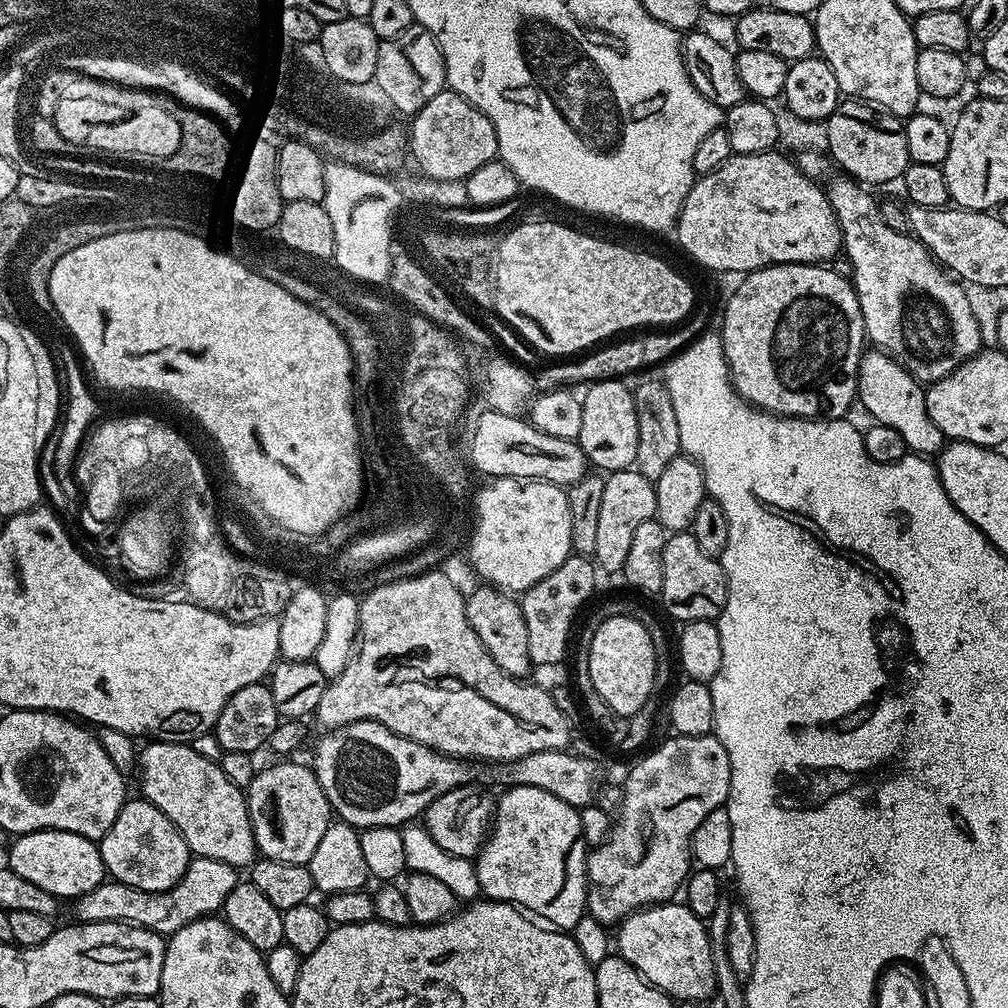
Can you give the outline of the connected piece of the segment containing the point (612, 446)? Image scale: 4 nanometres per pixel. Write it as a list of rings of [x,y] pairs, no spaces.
[[[623,379],[589,383],[582,404],[582,430],[578,443],[589,465],[604,474],[633,467],[638,454],[638,414],[634,410],[633,389],[624,384]]]

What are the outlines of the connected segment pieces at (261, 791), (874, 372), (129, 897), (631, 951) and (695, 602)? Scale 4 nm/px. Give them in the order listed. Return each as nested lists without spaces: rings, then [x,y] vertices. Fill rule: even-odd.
[[[276,762],[269,768],[261,767],[254,782],[246,789],[250,826],[254,830],[257,853],[265,860],[307,864],[318,850],[322,834],[333,823],[332,805],[318,782],[315,771],[304,764]]]
[[[879,350],[865,351],[860,358],[856,391],[859,407],[864,407],[875,423],[898,430],[909,453],[920,458],[932,458],[944,449],[946,438],[942,430],[938,430],[938,426],[930,422],[930,414],[926,414],[925,385],[914,379],[894,358]]]
[[[198,856],[189,859],[188,868],[179,882],[161,892],[138,890],[117,880],[105,879],[104,883],[94,886],[94,890],[75,897],[75,919],[82,924],[94,922],[133,924],[167,938],[182,930],[182,926],[190,922],[219,913],[226,902],[226,894],[234,890],[237,882],[237,869],[231,868],[226,862]]]
[[[665,902],[642,908],[625,917],[616,931],[617,953],[642,973],[644,980],[675,1001],[698,1002],[715,995],[716,978],[707,925],[686,904]]]
[[[691,531],[674,532],[669,535],[662,554],[662,568],[662,590],[659,599],[664,600],[665,610],[674,619],[680,620],[679,622],[689,620],[719,621],[722,610],[728,601],[728,579],[719,559],[710,554],[705,554],[698,546],[698,542],[694,542]]]

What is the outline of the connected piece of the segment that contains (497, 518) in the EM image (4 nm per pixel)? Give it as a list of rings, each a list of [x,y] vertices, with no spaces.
[[[513,476],[493,479],[474,496],[476,521],[472,524],[472,541],[468,544],[468,560],[481,576],[485,585],[499,588],[509,594],[523,594],[550,570],[558,570],[568,556],[573,555],[570,538],[570,502],[561,485],[548,484],[544,480],[515,480]]]

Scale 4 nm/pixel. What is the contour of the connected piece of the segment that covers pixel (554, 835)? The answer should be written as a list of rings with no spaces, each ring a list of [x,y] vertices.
[[[517,784],[501,792],[494,804],[488,839],[474,860],[481,893],[489,900],[527,910],[553,929],[576,929],[588,906],[588,858],[578,809],[554,798],[554,794],[546,794],[546,790],[538,790],[538,786]]]

